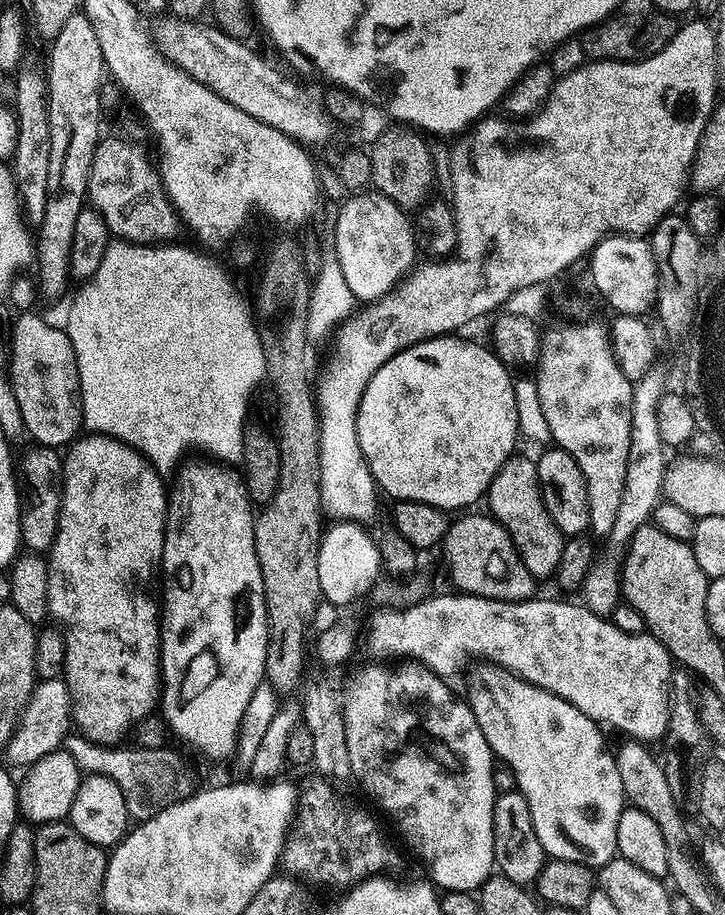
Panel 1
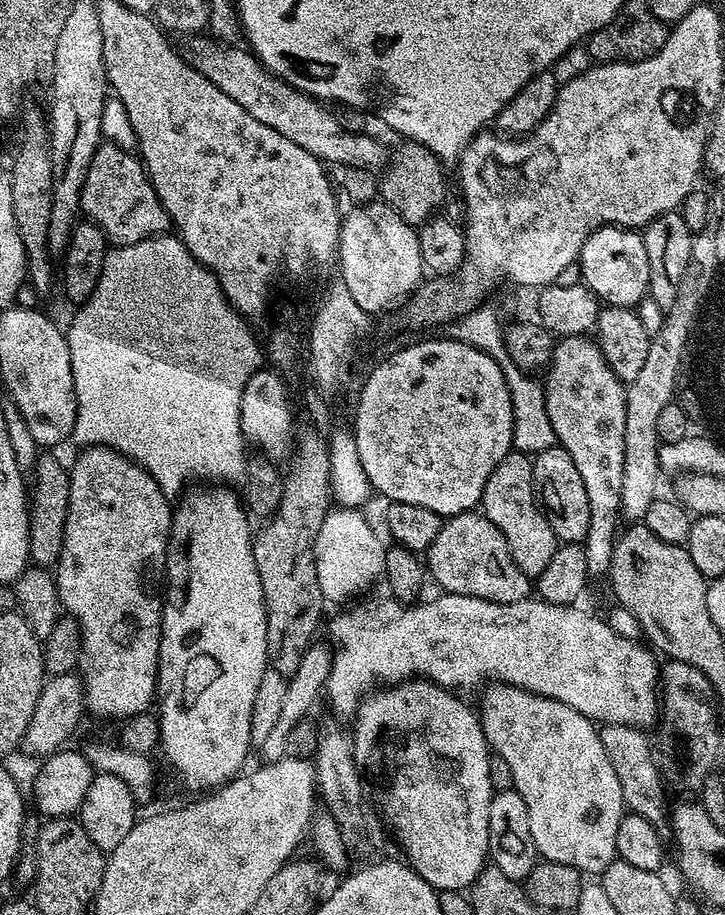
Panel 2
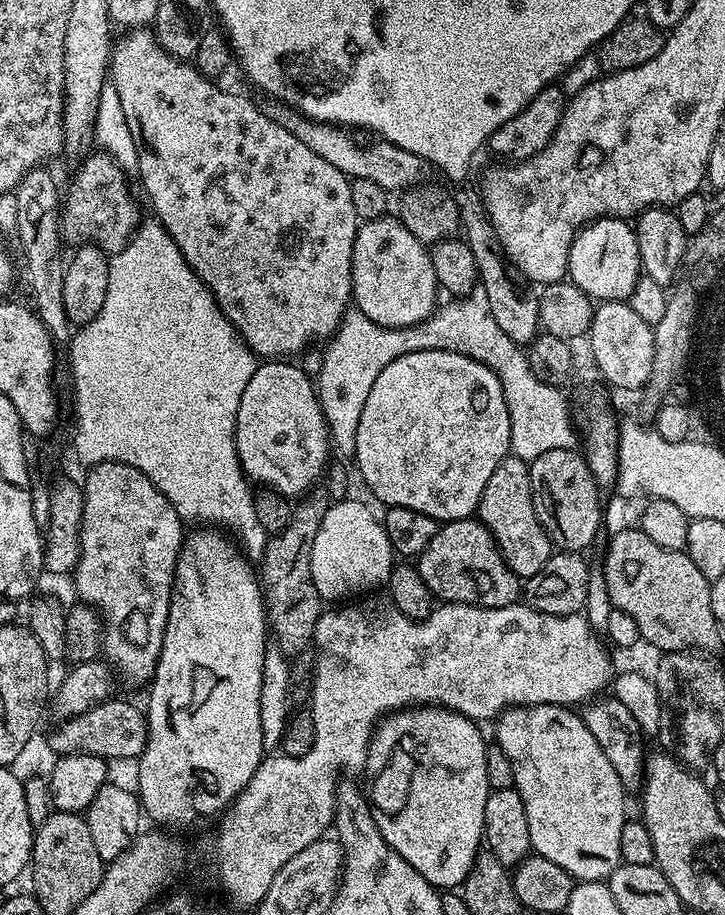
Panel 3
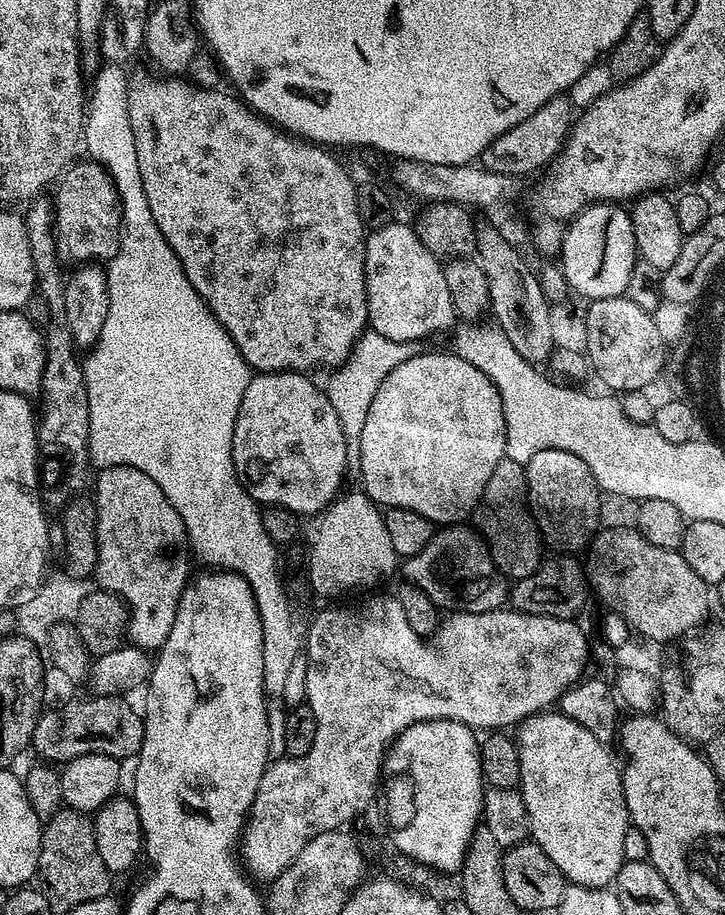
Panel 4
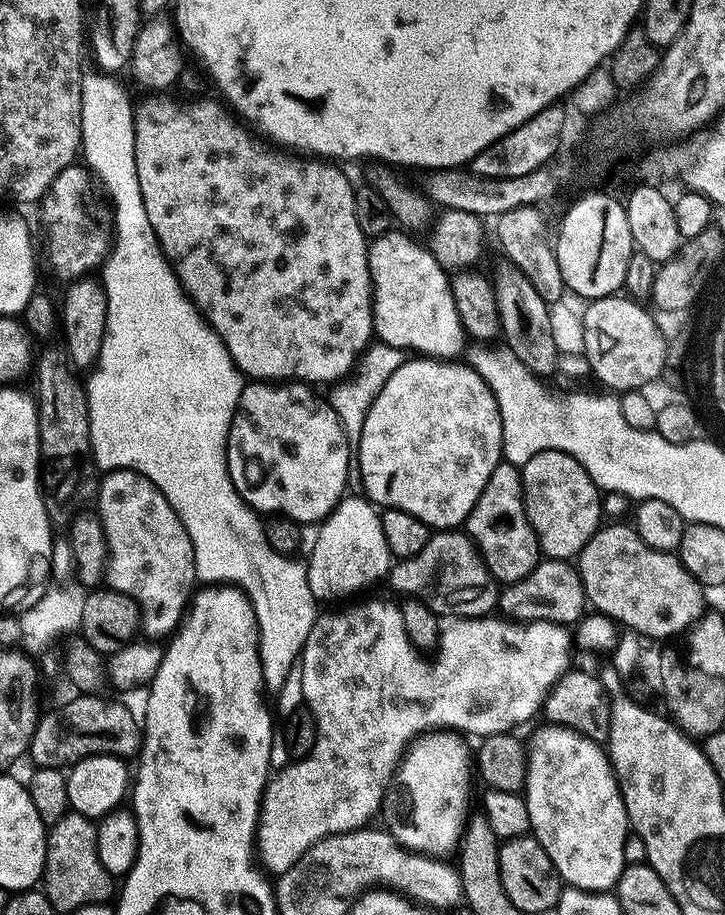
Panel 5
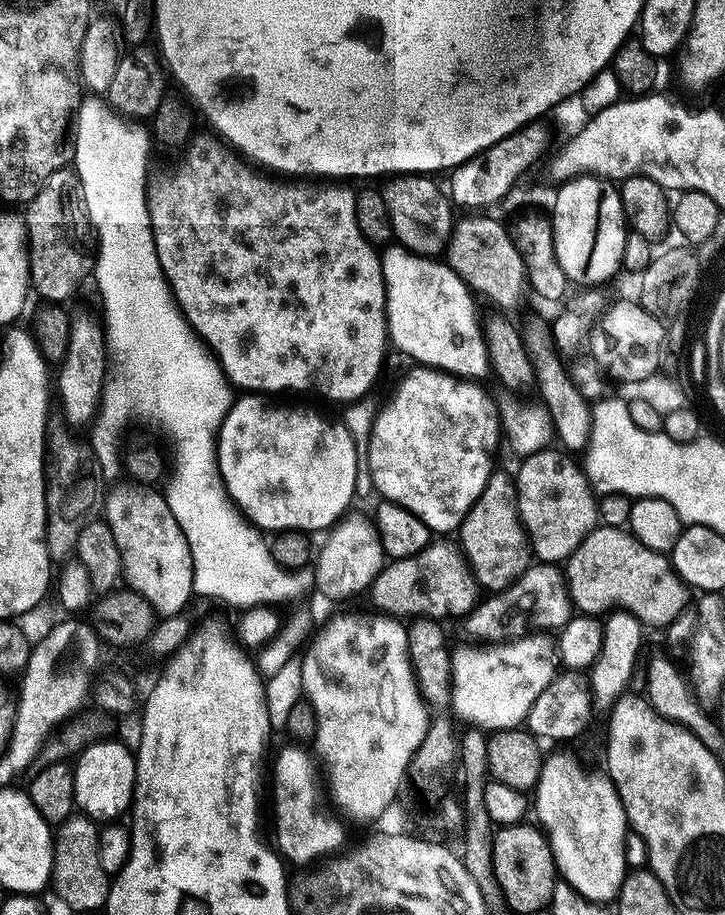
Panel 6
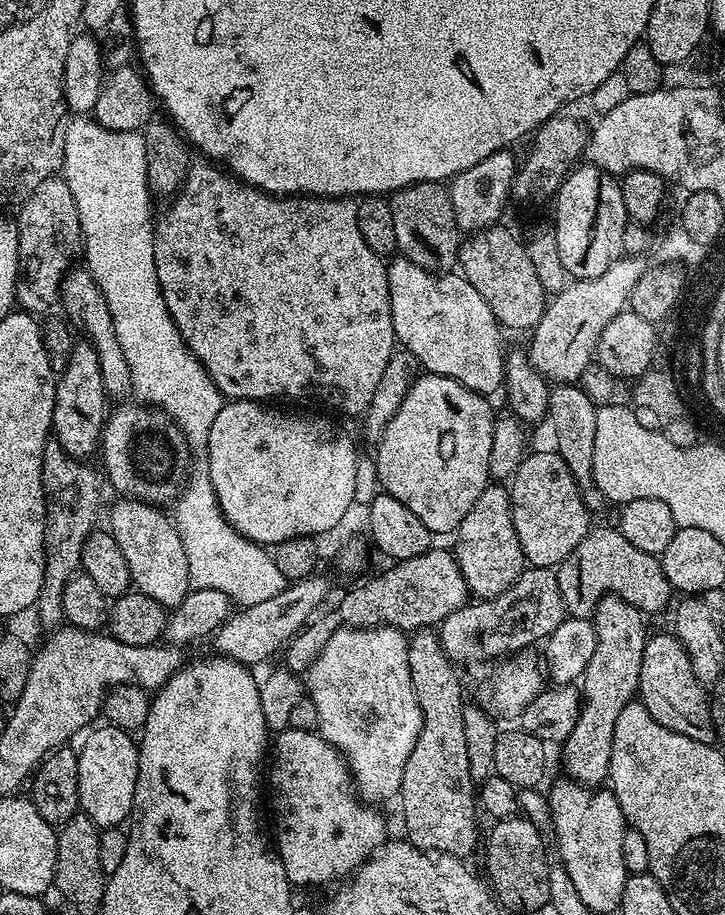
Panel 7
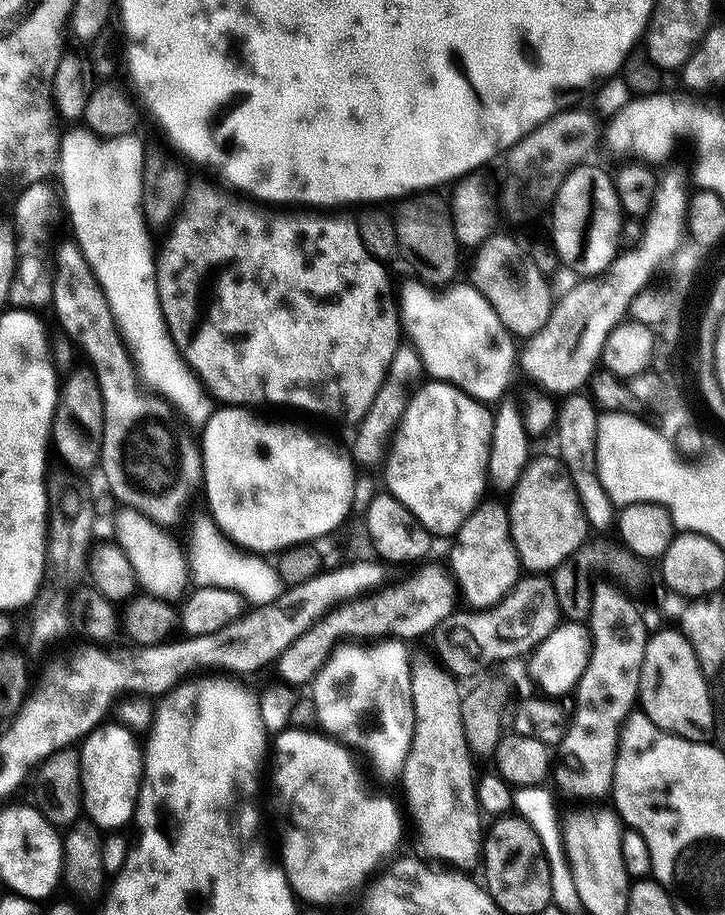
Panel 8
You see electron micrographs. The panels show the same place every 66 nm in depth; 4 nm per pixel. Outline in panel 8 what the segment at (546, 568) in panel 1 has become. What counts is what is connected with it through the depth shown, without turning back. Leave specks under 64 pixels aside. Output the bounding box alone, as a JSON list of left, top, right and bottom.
[448,503,522,610]

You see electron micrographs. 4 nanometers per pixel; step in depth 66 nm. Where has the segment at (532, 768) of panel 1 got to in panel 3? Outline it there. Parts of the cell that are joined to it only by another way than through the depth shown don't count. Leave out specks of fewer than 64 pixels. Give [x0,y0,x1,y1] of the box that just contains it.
[495,704,626,881]

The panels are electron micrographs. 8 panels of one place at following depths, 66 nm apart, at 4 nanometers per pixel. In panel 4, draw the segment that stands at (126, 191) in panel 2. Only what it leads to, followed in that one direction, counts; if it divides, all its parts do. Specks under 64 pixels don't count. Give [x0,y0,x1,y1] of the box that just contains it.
[55,158,122,266]

